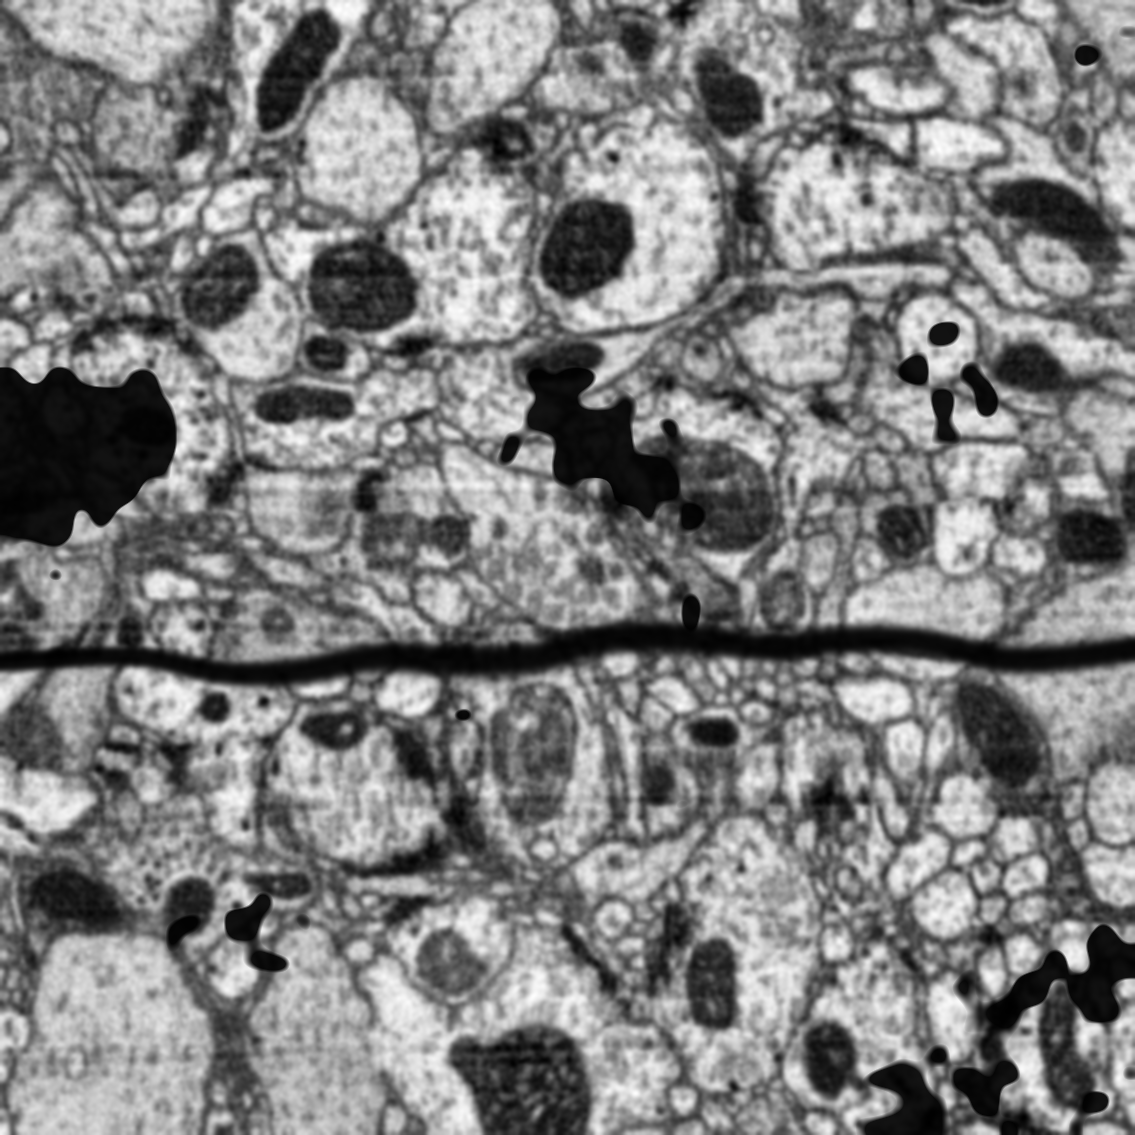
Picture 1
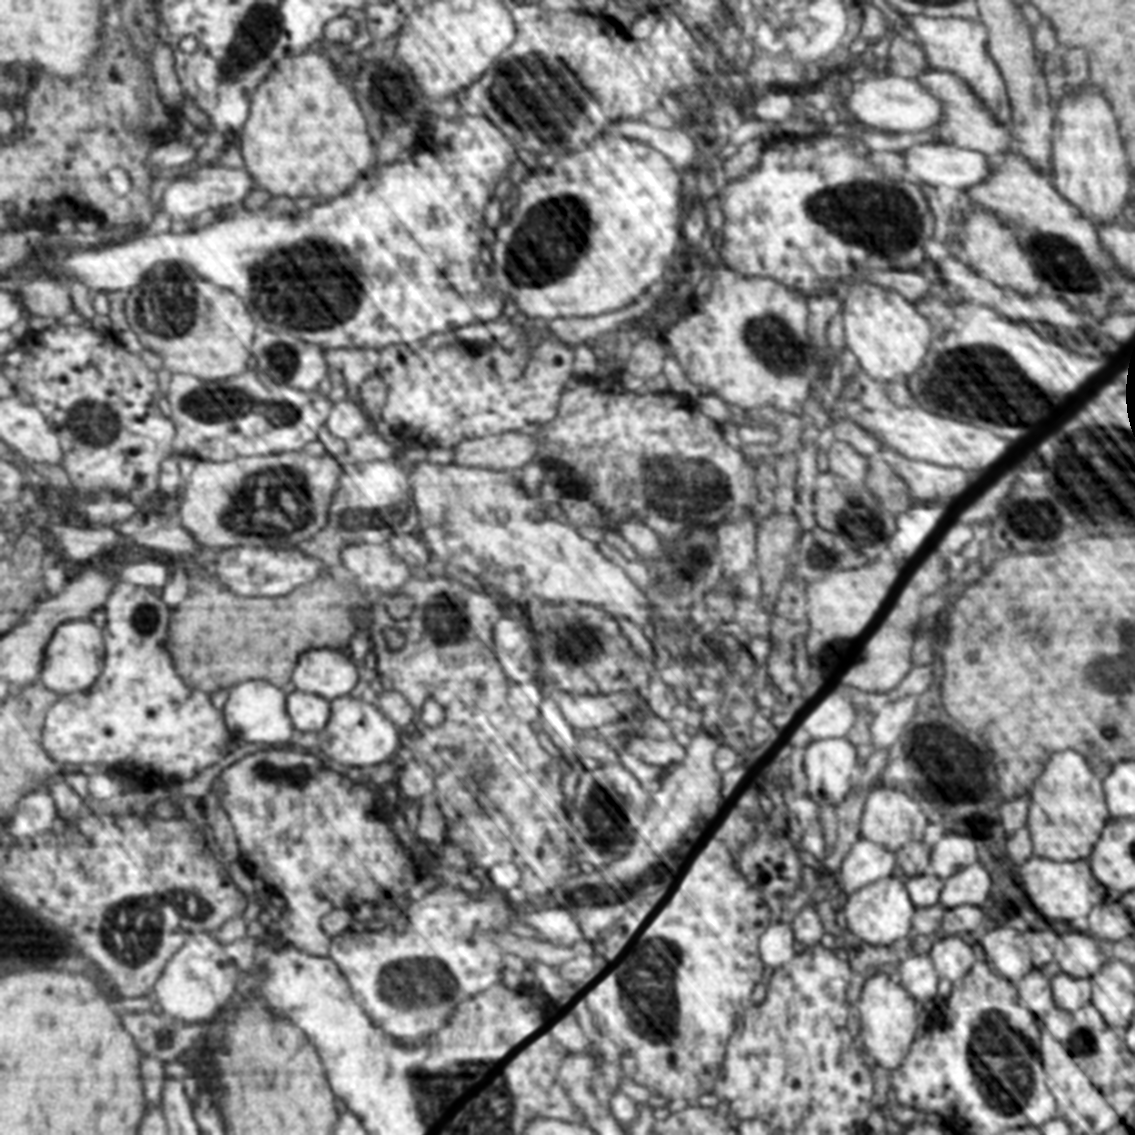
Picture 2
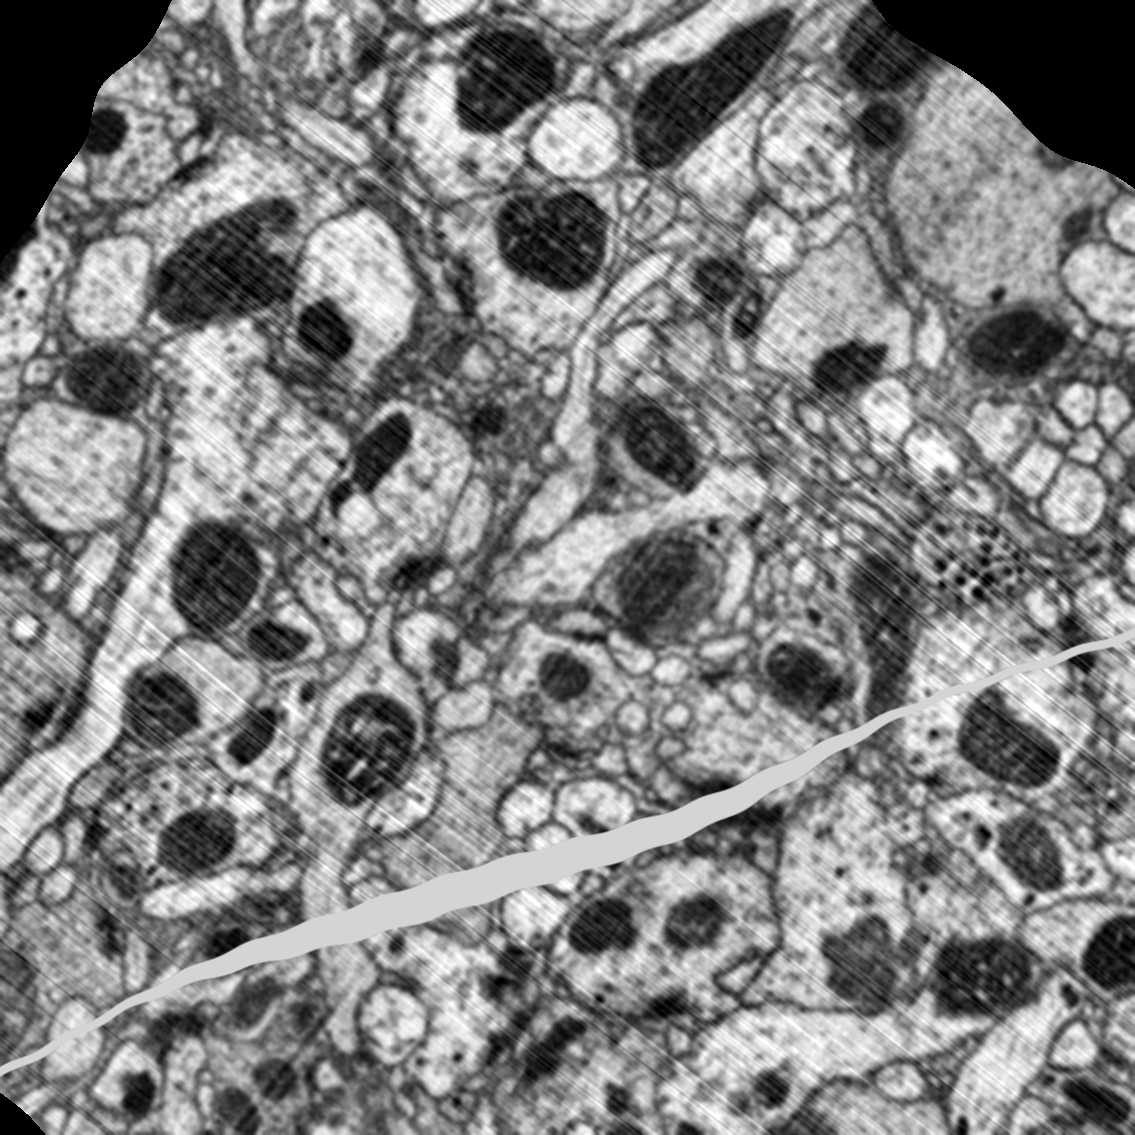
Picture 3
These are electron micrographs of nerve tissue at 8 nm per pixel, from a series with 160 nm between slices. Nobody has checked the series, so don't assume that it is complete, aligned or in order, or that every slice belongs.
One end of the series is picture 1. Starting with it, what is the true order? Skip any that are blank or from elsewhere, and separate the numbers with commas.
1, 2, 3

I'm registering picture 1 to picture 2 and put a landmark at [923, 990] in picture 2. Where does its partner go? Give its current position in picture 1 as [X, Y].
[989, 978]

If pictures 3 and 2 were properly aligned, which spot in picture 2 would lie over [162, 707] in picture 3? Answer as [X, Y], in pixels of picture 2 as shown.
[173, 312]

